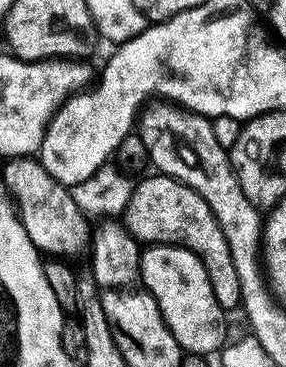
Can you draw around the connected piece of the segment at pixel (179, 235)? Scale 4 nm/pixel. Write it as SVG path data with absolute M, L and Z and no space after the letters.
M152 175L133 188L131 203L127 203L123 224L132 237L141 243L179 245L191 251L201 260L211 279L211 291L222 309L232 311L241 305L239 271L235 271L235 259L231 259L231 247L223 235L223 227L215 219L211 207L191 187L164 175Z

